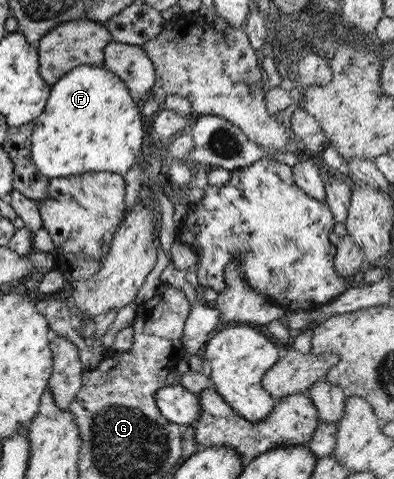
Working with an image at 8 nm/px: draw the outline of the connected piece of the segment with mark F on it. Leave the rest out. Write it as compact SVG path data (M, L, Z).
M80 65L71 68L52 86L42 112L33 120L30 136L31 159L41 175L49 179L76 176L88 172L123 175L135 163L146 129L142 128L140 104L134 102L128 88L104 66Z

